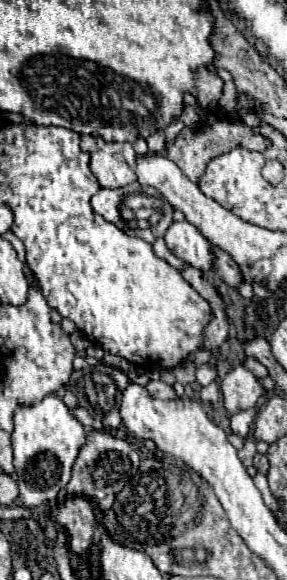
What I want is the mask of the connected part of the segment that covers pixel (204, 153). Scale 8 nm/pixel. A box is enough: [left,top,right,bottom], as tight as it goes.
[167,118,269,182]

